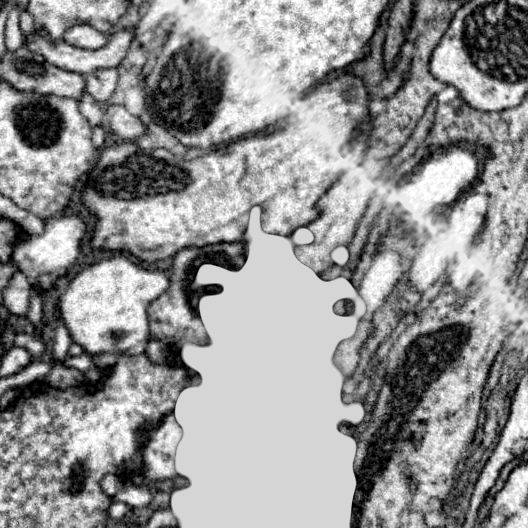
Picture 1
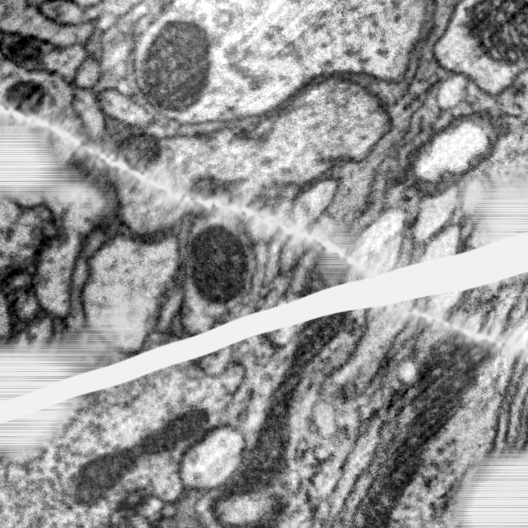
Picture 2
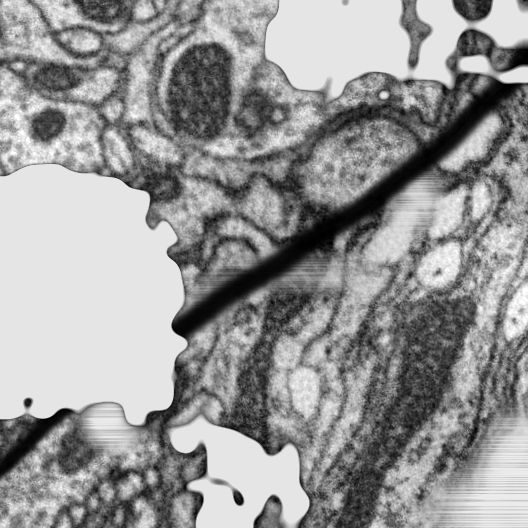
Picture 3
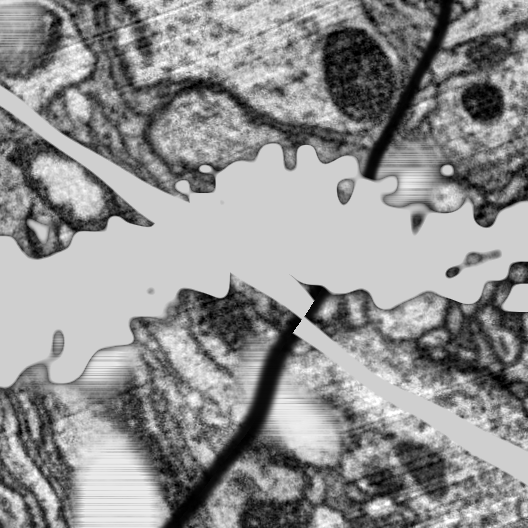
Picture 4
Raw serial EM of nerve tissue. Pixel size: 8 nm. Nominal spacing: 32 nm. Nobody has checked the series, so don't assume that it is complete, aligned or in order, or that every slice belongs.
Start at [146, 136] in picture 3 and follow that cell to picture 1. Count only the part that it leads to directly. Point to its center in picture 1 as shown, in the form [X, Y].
[124, 125]

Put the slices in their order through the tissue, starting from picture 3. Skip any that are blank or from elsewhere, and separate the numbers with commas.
3, 2, 4, 1

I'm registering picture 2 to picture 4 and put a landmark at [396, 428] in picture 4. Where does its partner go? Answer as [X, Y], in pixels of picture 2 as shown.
[123, 443]

